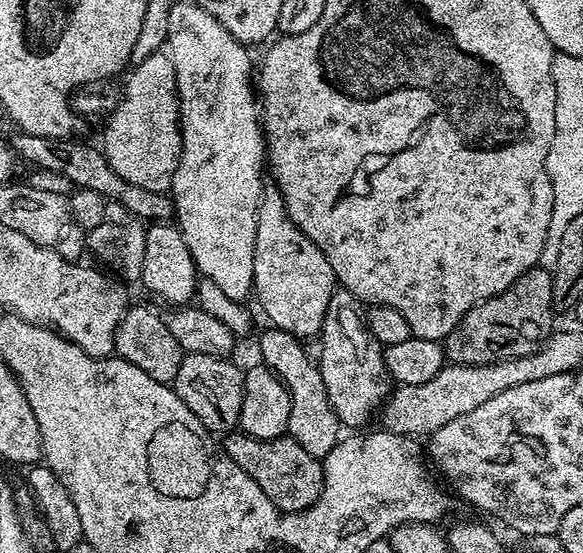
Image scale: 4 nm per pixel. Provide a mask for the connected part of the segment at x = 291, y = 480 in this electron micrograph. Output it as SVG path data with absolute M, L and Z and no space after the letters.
M241 433L227 434L225 439L224 450L228 457L232 457L232 461L236 461L236 465L240 465L240 469L244 469L260 489L264 489L268 501L272 501L279 512L307 511L322 495L326 476L323 460L312 457L312 453L307 453L294 439L257 439Z

